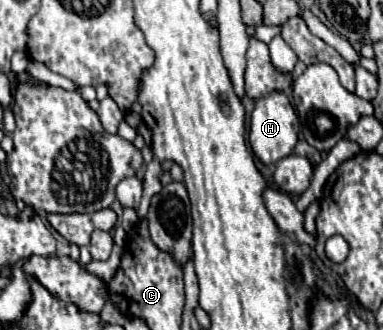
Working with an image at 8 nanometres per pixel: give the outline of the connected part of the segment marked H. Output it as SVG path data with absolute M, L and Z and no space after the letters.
M272 91L268 97L258 99L256 107L252 111L252 117L250 117L250 145L252 145L254 155L264 165L272 165L272 163L278 163L280 159L288 157L296 147L298 127L300 127L300 121L296 117L296 111L292 109L292 105L284 93Z

